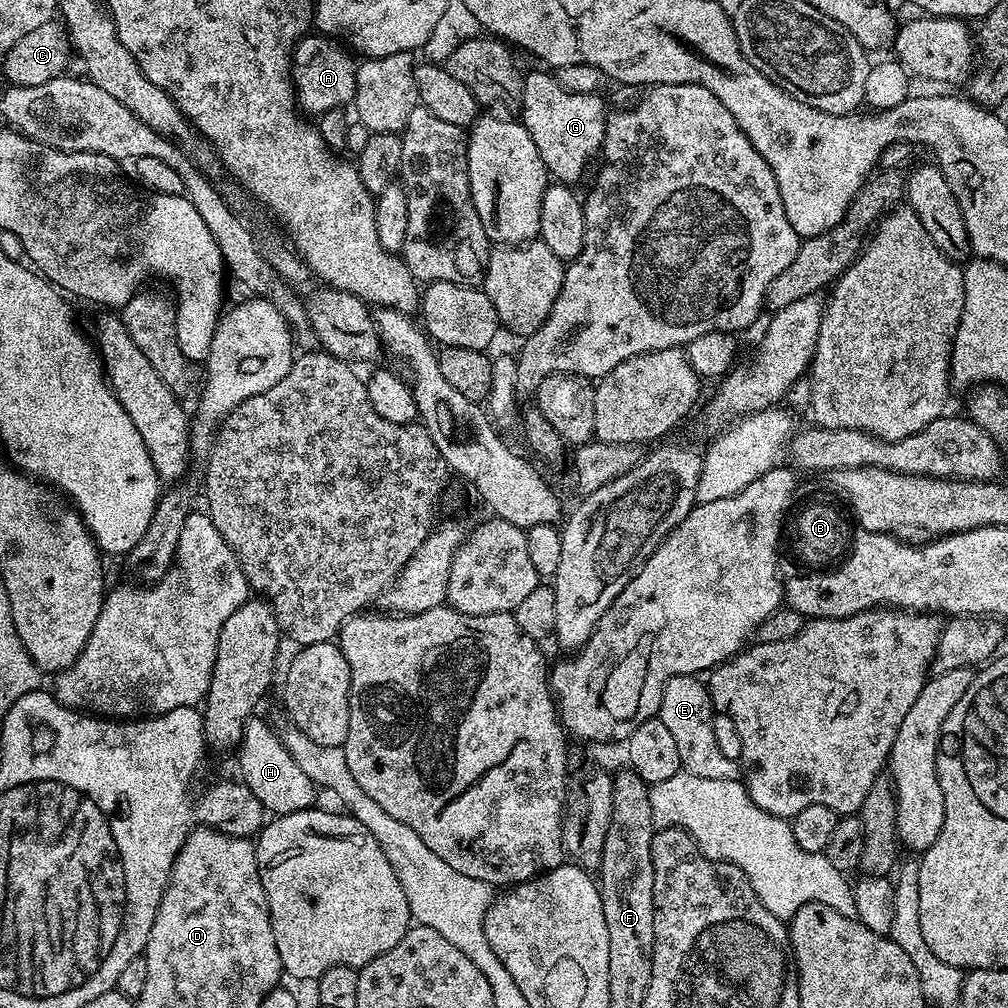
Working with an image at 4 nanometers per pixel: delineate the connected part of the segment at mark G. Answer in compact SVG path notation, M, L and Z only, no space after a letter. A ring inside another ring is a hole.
M551 71L532 72L524 76L524 89L520 99L522 123L524 128L534 138L534 146L538 146L538 154L542 154L542 162L546 166L549 177L553 181L569 186L575 185L575 180L580 180L584 176L584 171L588 168L588 163L592 160L592 155L601 151L604 142L604 100L600 94L574 94L566 90L556 80Z

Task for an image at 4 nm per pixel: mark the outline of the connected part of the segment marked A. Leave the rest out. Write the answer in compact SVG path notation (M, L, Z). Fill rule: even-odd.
M305 34L297 42L296 50L292 53L292 82L296 86L299 107L305 113L319 114L351 105L356 98L356 69L358 67L357 61L355 59L352 61L353 53L327 35L312 35Z

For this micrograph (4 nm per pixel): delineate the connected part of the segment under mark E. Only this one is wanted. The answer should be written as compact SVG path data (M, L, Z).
M699 675L675 676L666 682L658 719L674 738L678 746L678 758L683 771L698 778L718 778L719 780L740 780L742 764L739 759L731 760L720 749L716 732L712 729L712 696L708 693L707 683Z

